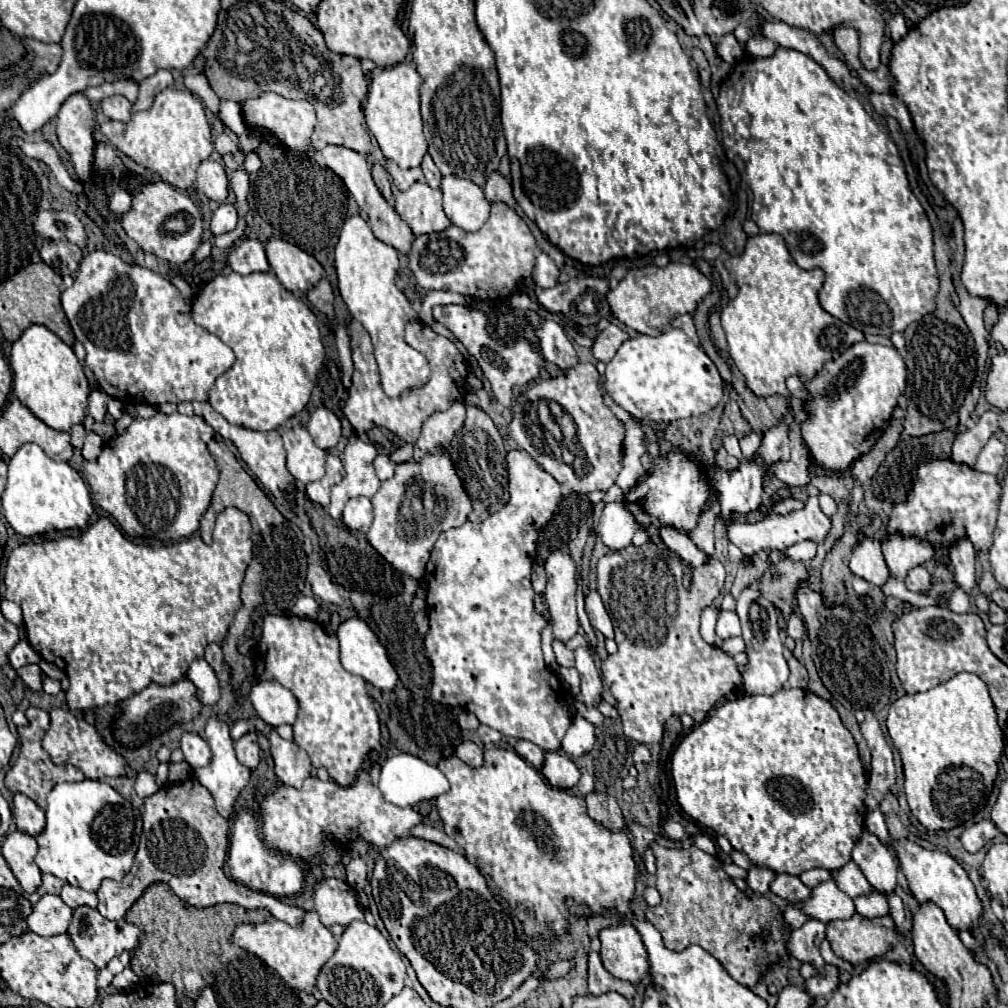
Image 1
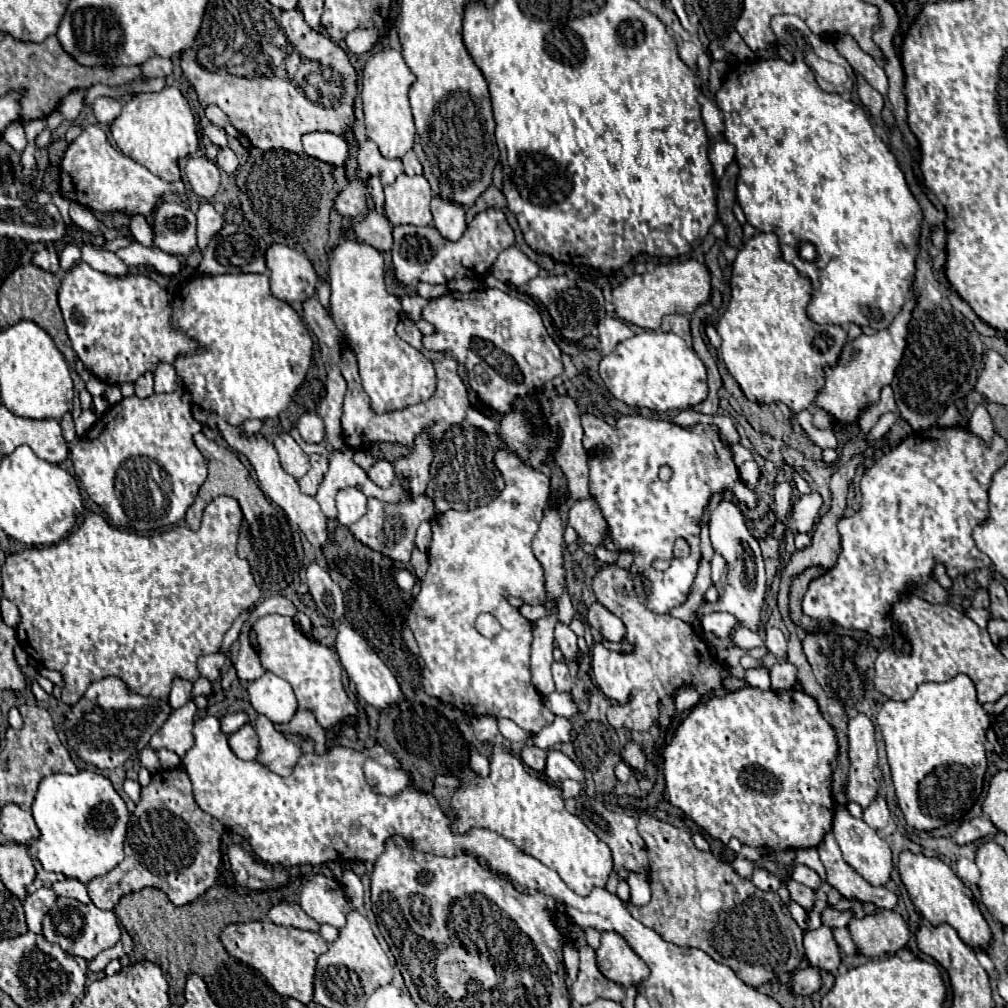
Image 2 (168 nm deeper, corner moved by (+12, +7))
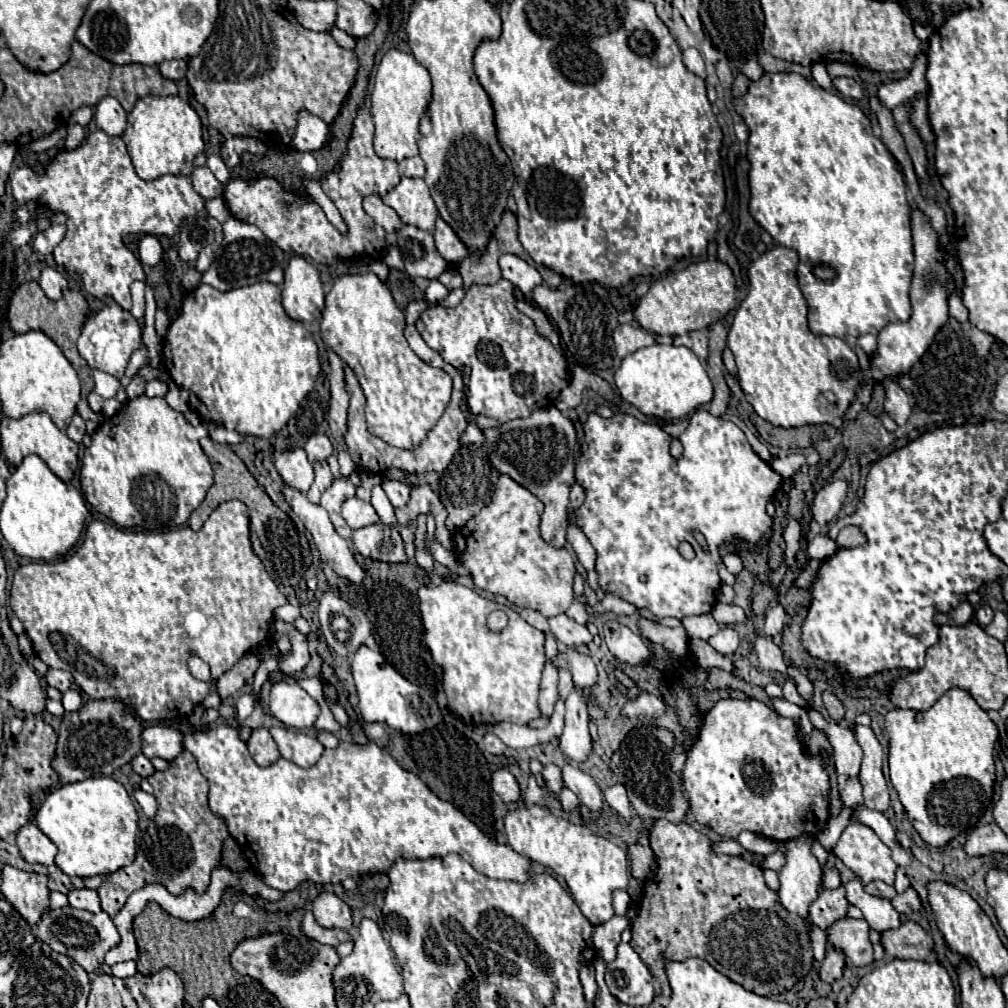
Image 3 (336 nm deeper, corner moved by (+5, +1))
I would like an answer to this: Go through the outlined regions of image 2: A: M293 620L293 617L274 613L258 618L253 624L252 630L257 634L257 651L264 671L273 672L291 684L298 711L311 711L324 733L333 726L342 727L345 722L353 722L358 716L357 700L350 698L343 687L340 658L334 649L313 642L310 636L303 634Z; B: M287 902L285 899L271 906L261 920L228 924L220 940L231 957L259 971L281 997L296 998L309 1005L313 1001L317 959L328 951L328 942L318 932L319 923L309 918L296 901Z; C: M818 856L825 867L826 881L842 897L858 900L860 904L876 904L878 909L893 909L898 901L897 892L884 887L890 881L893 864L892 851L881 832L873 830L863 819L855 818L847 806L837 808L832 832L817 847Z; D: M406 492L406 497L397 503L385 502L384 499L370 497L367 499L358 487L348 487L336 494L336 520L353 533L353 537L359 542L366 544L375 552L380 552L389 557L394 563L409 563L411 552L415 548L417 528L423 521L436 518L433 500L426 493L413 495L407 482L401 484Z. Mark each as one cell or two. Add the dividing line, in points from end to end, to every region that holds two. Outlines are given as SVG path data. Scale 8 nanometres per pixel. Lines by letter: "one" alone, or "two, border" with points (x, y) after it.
A: one
B: two, border (266, 917), (280, 925), (300, 927), (317, 932)
C: two, border (832, 832), (831, 834), (840, 849), (842, 857), (870, 883), (883, 886)
D: two, border (367, 499), (363, 515), (347, 526)

